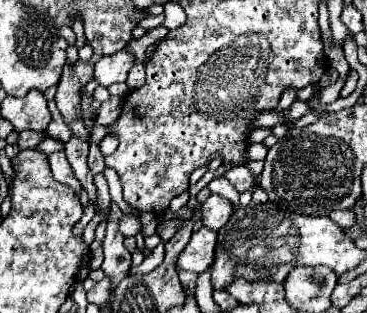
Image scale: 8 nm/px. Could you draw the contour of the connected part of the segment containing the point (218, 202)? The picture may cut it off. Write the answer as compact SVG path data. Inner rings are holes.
M211 194L211 198L201 206L201 212L203 212L201 222L209 230L219 230L221 226L225 226L225 222L229 220L229 214L233 214L233 210L235 208L225 198Z

